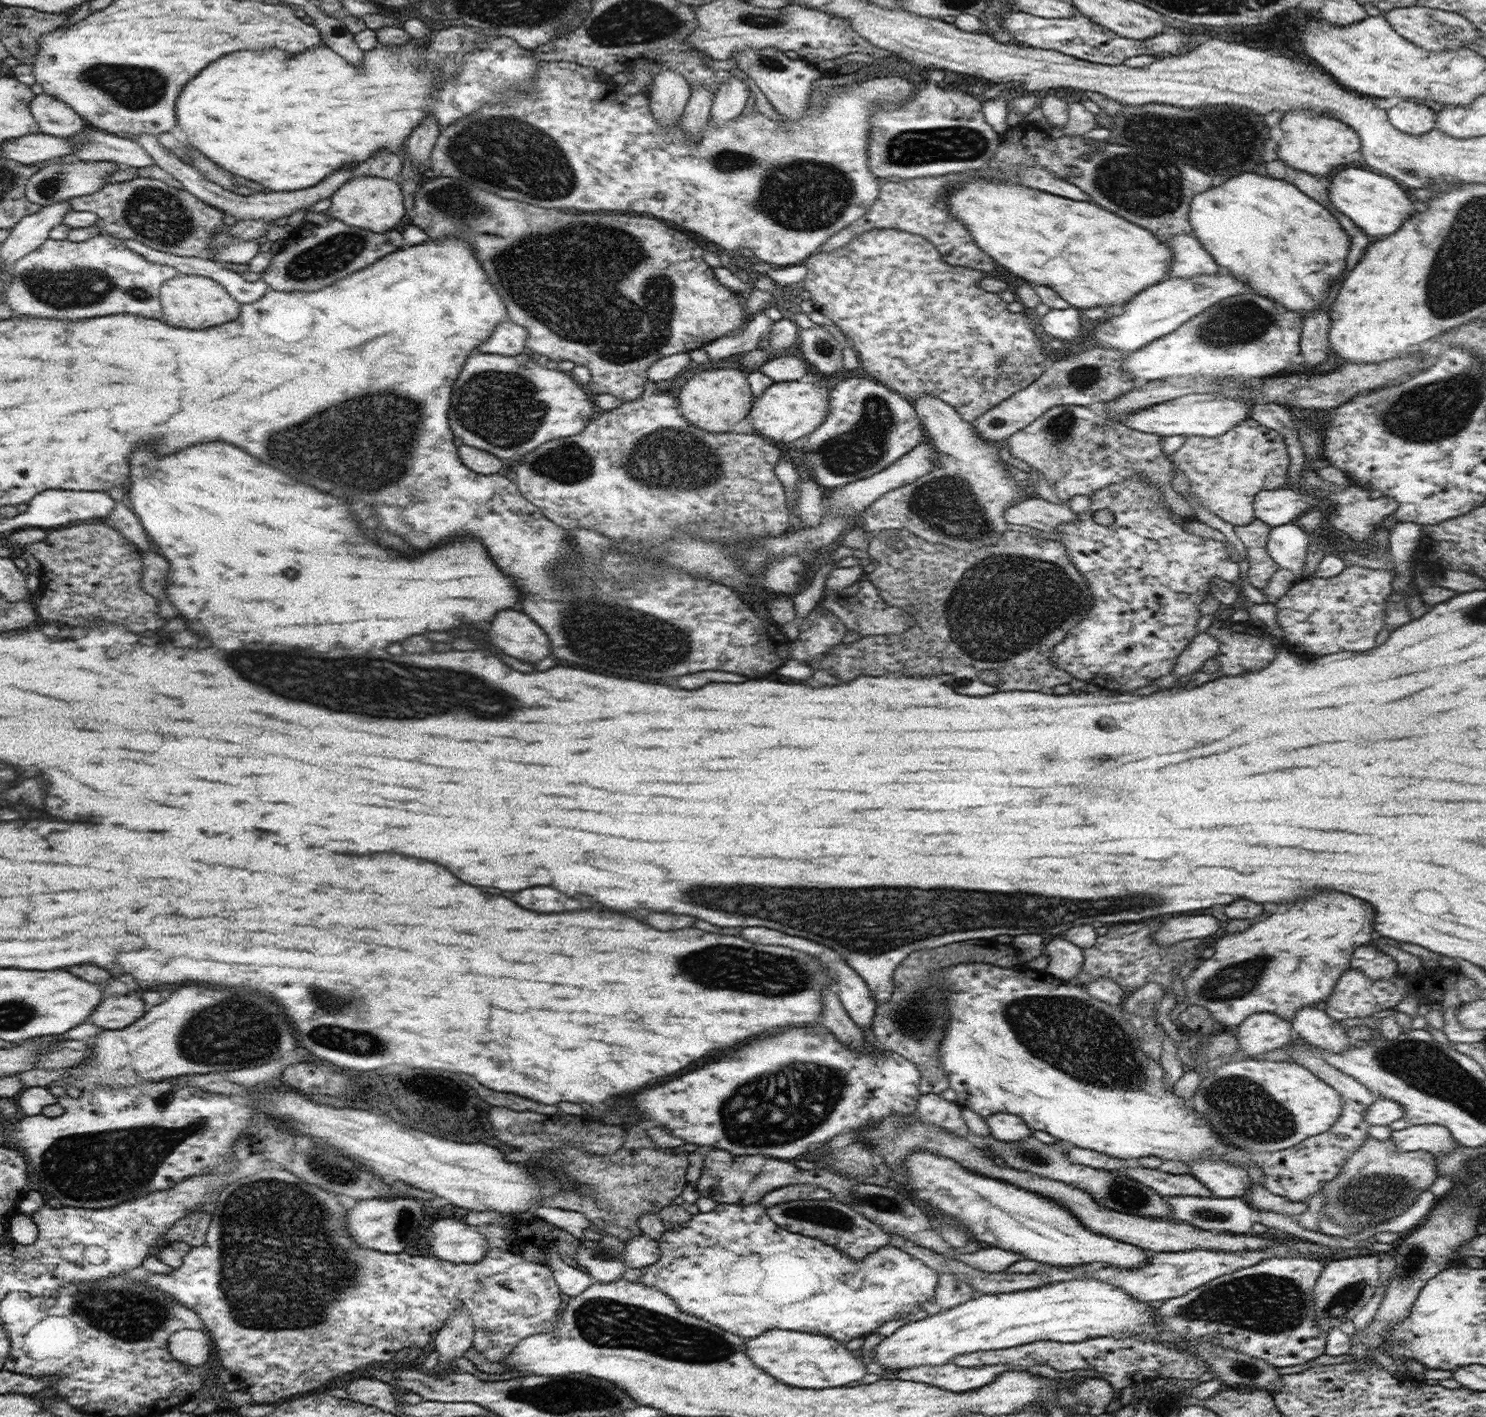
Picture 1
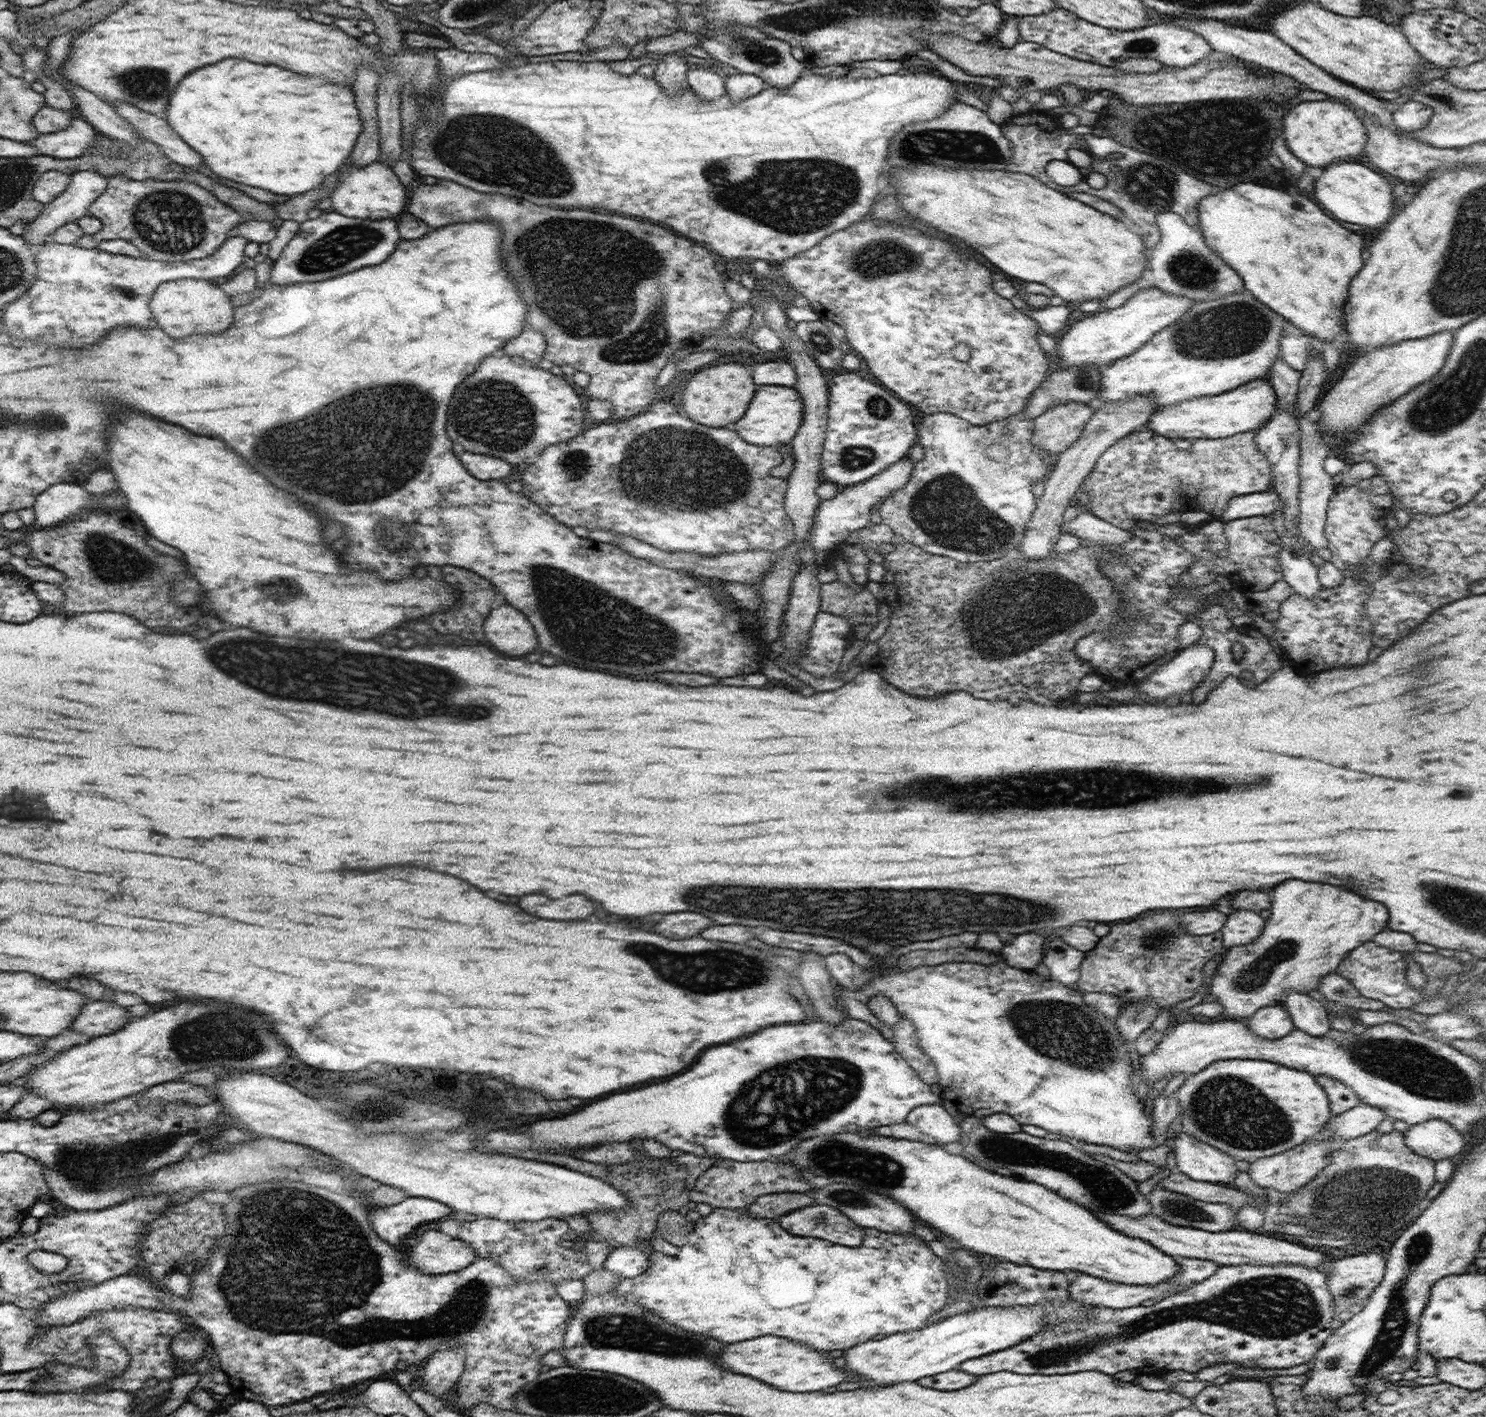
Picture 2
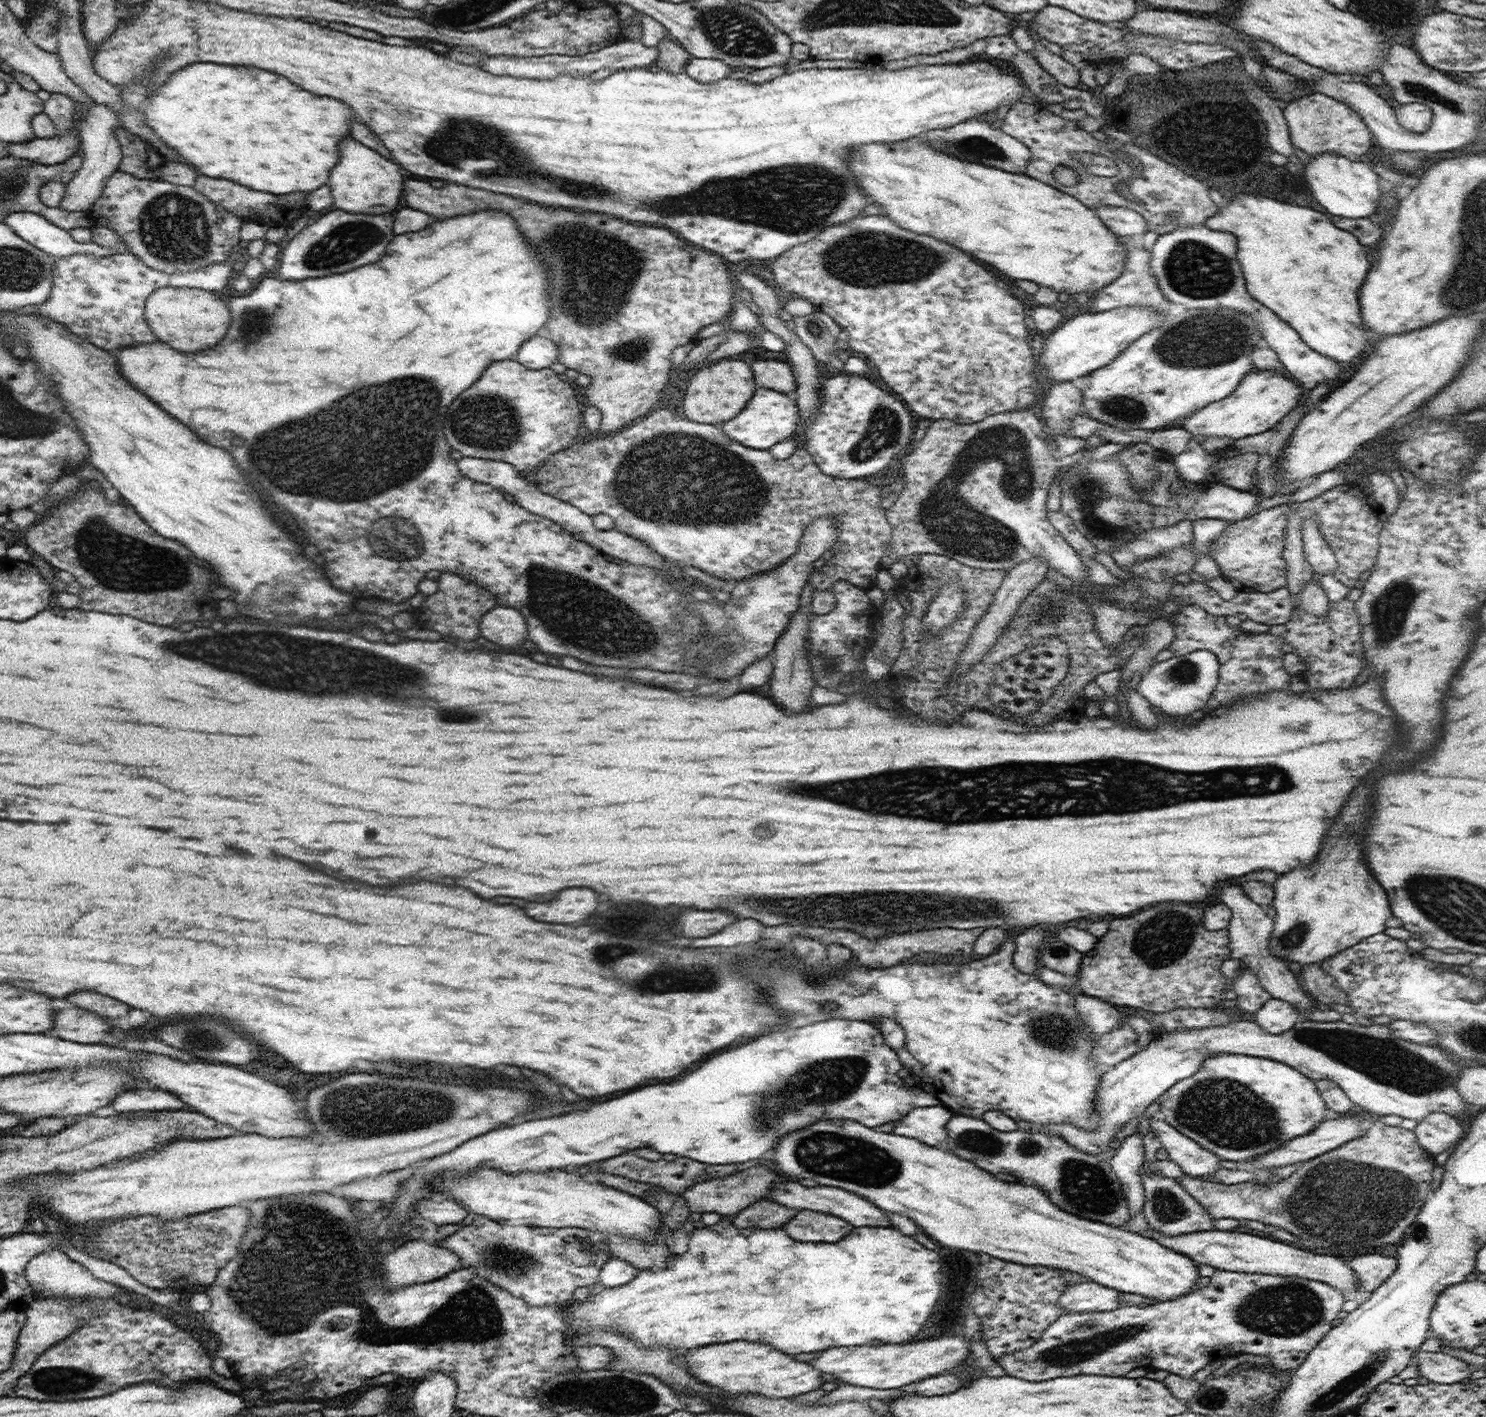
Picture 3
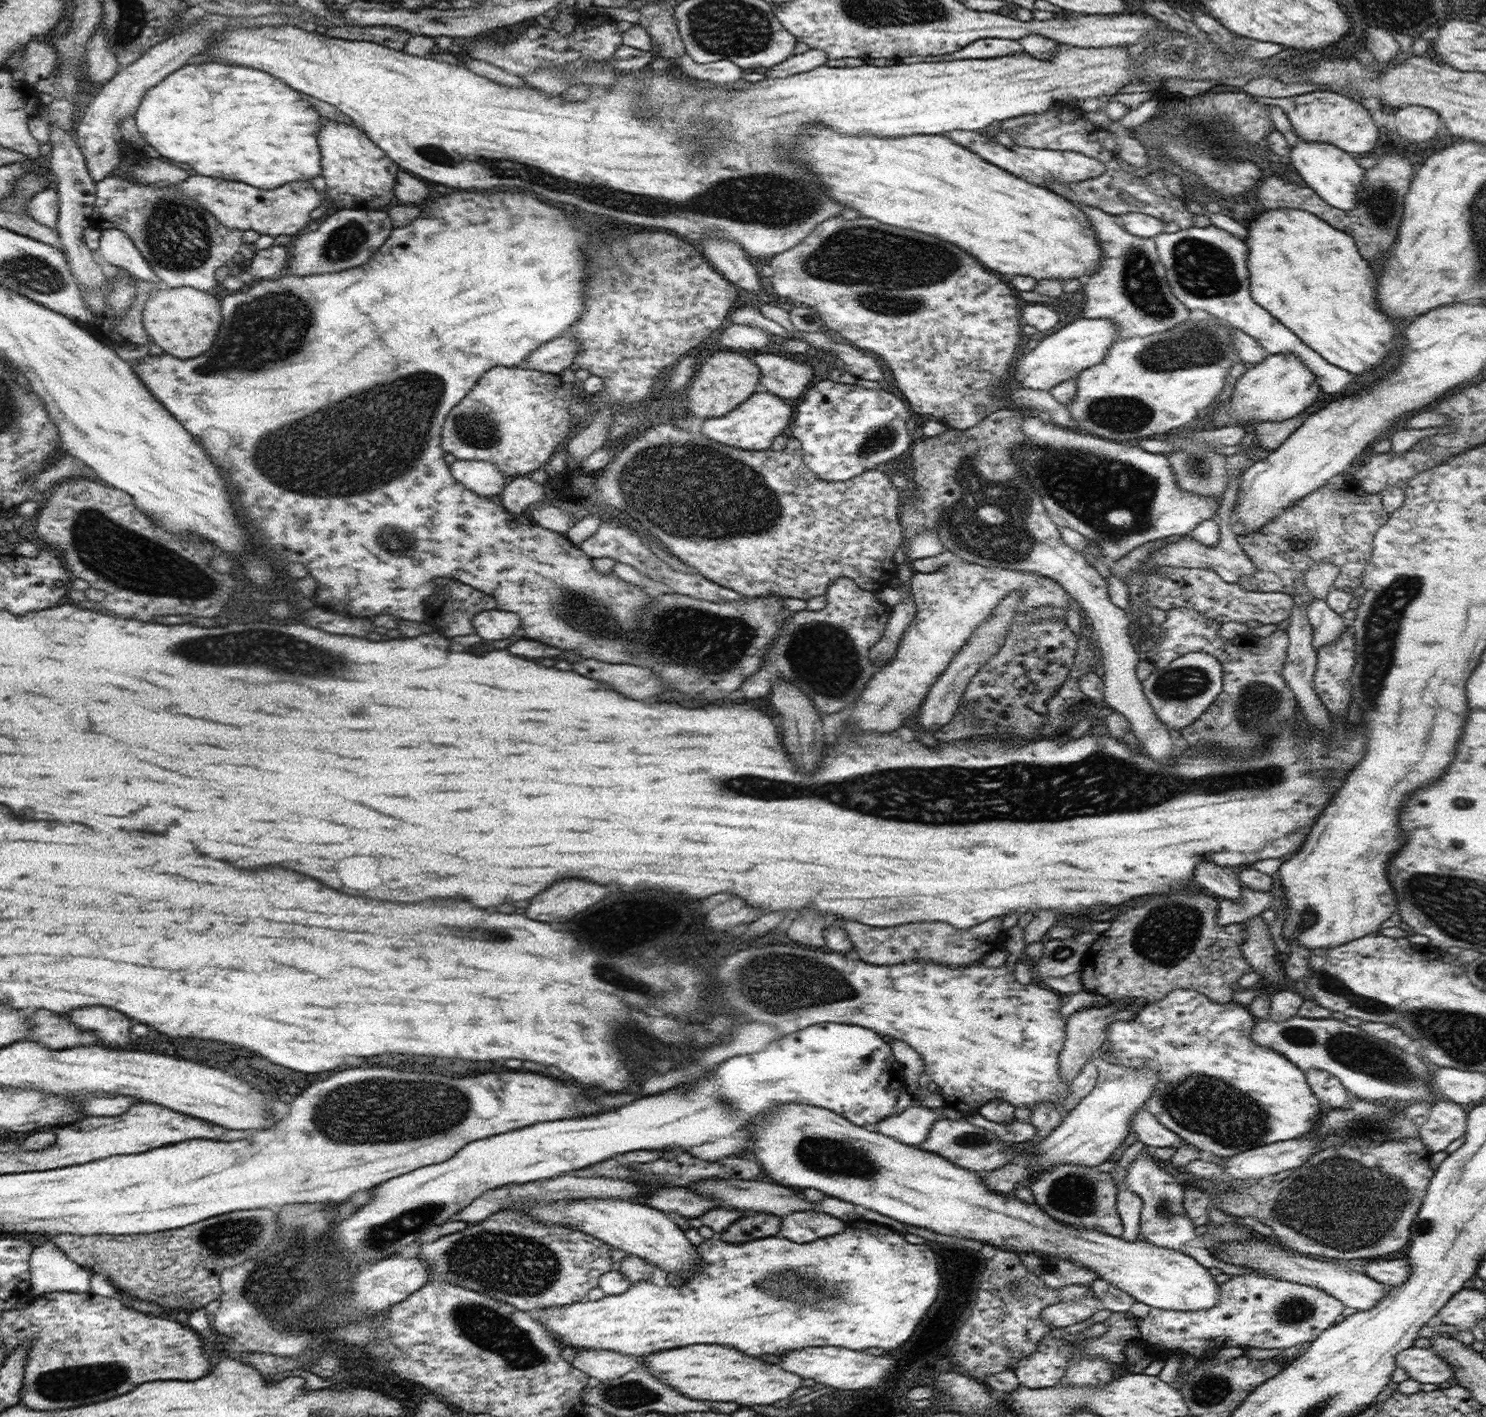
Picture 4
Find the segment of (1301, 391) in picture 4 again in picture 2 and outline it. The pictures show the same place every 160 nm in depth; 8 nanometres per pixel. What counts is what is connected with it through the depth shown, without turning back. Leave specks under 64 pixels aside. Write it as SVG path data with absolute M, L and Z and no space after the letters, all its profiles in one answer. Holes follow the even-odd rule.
M1265 378L1251 380L1234 390L1216 396L1202 396L1165 406L1154 411L1146 428L1172 440L1180 438L1222 439L1242 432L1256 431L1265 420L1277 412L1277 394L1271 382Z

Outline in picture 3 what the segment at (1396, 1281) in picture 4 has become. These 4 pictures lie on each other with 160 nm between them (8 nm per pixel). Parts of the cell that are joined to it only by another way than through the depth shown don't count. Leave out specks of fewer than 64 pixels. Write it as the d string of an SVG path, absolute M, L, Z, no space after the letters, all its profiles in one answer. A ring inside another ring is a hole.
M1371 1251L1353 1258L1349 1265L1357 1274L1356 1290L1359 1290L1359 1298L1363 1298L1378 1289L1396 1272L1397 1258Z

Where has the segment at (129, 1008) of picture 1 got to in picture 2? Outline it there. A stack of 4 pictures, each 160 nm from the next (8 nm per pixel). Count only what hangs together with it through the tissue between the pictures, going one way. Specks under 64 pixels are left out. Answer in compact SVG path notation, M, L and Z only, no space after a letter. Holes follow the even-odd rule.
M86 1002L80 1012L82 1014L72 1022L72 1030L88 1038L112 1034L128 1022L128 1010L116 1002Z

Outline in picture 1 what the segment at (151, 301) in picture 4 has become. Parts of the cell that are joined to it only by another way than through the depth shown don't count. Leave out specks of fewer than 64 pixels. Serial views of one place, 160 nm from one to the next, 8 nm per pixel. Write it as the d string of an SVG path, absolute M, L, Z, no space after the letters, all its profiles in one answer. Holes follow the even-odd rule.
M172 274L161 284L159 301L168 324L176 328L210 328L236 320L240 315L239 303L219 282L198 275Z

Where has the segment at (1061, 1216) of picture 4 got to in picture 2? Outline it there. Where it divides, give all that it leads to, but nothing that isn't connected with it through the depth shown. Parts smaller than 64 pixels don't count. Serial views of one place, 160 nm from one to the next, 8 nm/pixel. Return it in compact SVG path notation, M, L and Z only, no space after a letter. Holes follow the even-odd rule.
M974 1115L958 1122L961 1128L959 1143L967 1160L980 1165L980 1168L1008 1168L1011 1176L1019 1181L1041 1184L1056 1194L1081 1204L1084 1208L1103 1214L1118 1214L1140 1217L1151 1212L1152 1205L1138 1189L1138 1182L1124 1174L1118 1167L1096 1161L1093 1156L1076 1150L1065 1140L1048 1140L1032 1136L1024 1131L1012 1135L988 1130Z

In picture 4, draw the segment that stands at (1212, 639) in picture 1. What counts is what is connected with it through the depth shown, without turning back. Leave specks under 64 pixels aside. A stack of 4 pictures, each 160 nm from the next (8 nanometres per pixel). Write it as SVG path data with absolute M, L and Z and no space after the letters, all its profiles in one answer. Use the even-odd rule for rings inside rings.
M1189 652L1179 656L1166 668L1156 668L1142 683L1144 694L1156 716L1168 729L1190 726L1222 692L1223 670L1216 656L1205 652Z

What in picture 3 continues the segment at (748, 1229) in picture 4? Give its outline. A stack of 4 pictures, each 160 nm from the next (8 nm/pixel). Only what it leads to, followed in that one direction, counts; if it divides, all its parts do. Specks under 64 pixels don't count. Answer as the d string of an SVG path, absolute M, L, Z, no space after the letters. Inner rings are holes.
M764 1198L736 1213L732 1221L740 1228L782 1228L797 1212Z

